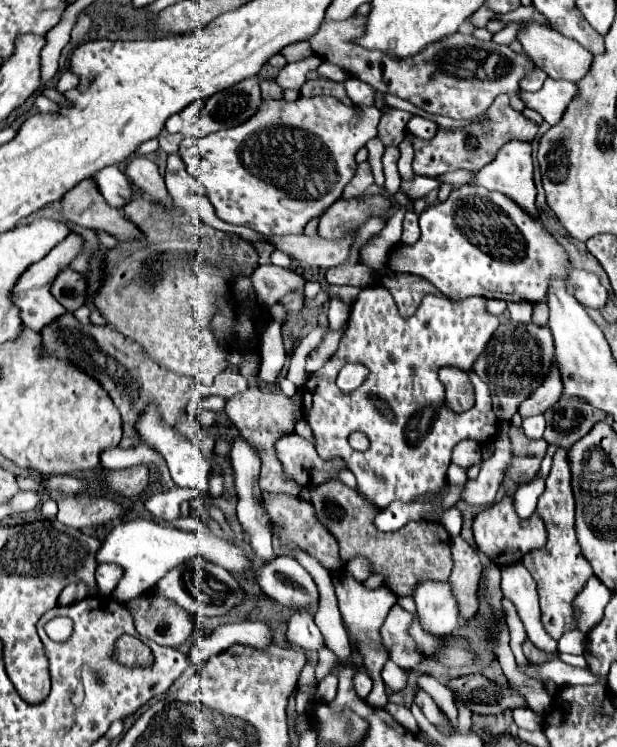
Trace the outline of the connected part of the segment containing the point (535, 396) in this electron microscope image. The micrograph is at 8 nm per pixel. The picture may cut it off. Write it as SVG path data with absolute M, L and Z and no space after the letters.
M553 368L549 372L549 378L545 378L547 382L543 386L539 386L521 406L519 406L519 414L521 418L527 416L535 416L535 414L543 414L549 406L553 406L559 398L561 398L561 378L557 374L557 368Z

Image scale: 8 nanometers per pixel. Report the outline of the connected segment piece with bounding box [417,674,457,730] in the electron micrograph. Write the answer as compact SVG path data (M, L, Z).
M419 674L417 684L419 684L419 688L423 688L437 702L437 706L441 710L445 710L445 714L453 720L453 728L457 730L457 706L453 702L451 690L447 686L443 686L437 678L429 676L429 674Z

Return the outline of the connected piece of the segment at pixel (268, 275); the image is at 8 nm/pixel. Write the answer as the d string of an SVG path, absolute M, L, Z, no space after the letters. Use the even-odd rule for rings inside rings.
M258 265L251 275L251 281L257 292L257 302L265 308L279 302L288 292L304 290L307 280L303 274L273 266Z

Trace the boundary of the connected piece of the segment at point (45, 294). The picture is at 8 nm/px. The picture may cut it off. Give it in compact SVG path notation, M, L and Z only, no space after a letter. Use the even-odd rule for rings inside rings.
M71 232L63 242L59 242L45 258L41 258L39 262L35 262L33 266L29 266L29 270L25 270L25 274L21 276L21 282L17 282L17 290L13 290L15 294L15 302L17 306L21 306L21 318L23 318L23 326L29 326L33 330L41 330L43 326L55 322L57 318L69 314L67 308L63 308L57 298L51 294L51 286L57 278L57 274L71 264L73 258L77 258L85 248L85 240L81 234Z

